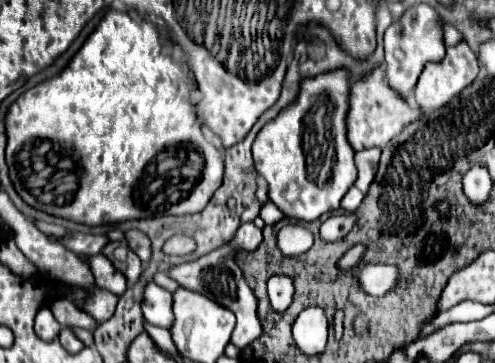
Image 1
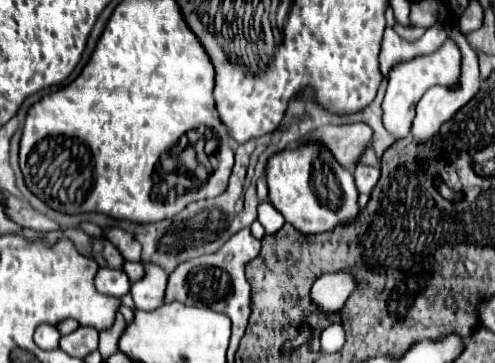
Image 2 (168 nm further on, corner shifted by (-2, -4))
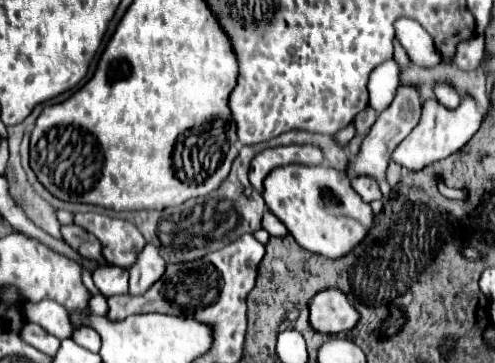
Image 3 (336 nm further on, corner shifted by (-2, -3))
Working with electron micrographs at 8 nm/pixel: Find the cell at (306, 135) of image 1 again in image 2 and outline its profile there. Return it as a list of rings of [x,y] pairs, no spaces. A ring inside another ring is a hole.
[[[313,142],[287,148],[271,156],[267,162],[267,184],[269,202],[301,234],[329,232],[337,226],[347,226],[355,222],[359,214],[359,192],[355,188],[353,174],[345,170],[329,150],[319,148],[319,144]]]

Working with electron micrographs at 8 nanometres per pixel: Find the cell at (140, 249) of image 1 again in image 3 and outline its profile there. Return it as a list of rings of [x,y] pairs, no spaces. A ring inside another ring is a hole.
[[[75,213],[75,223],[93,233],[103,245],[103,257],[119,267],[131,267],[137,255],[145,247],[145,239],[139,229],[121,219],[113,219],[99,213]]]

